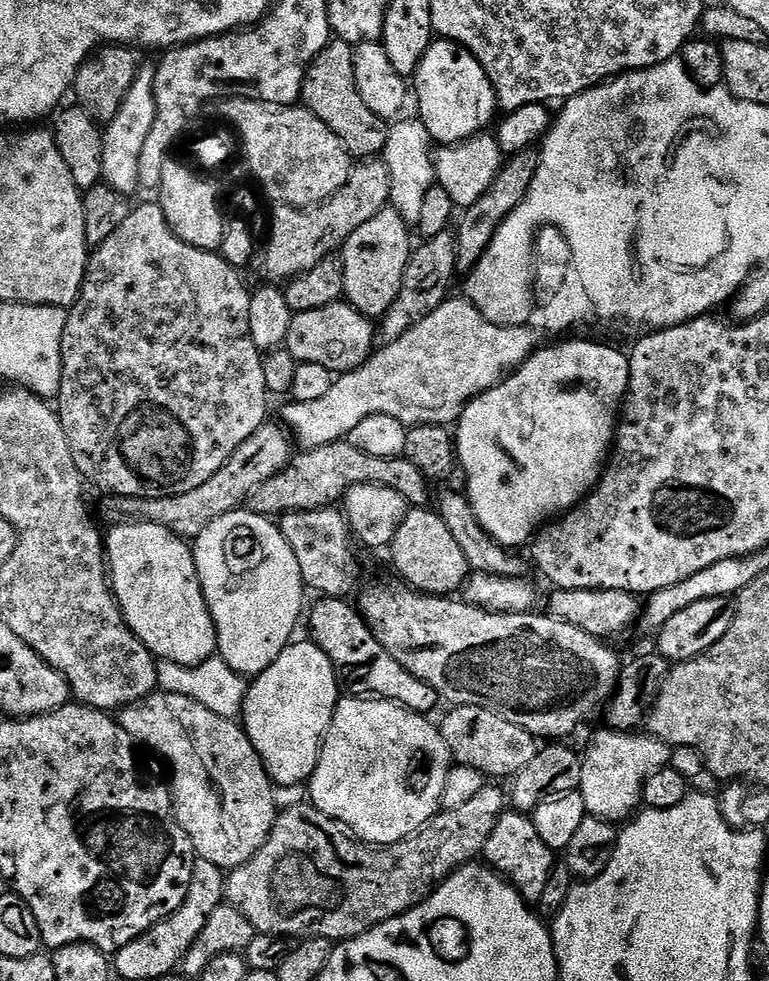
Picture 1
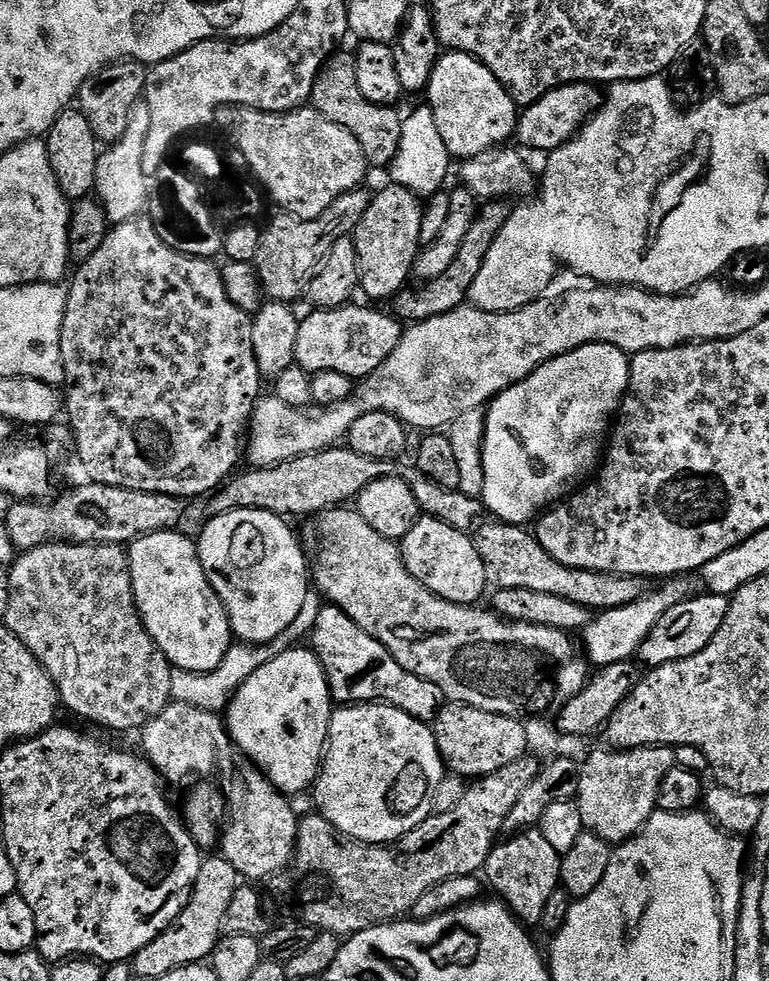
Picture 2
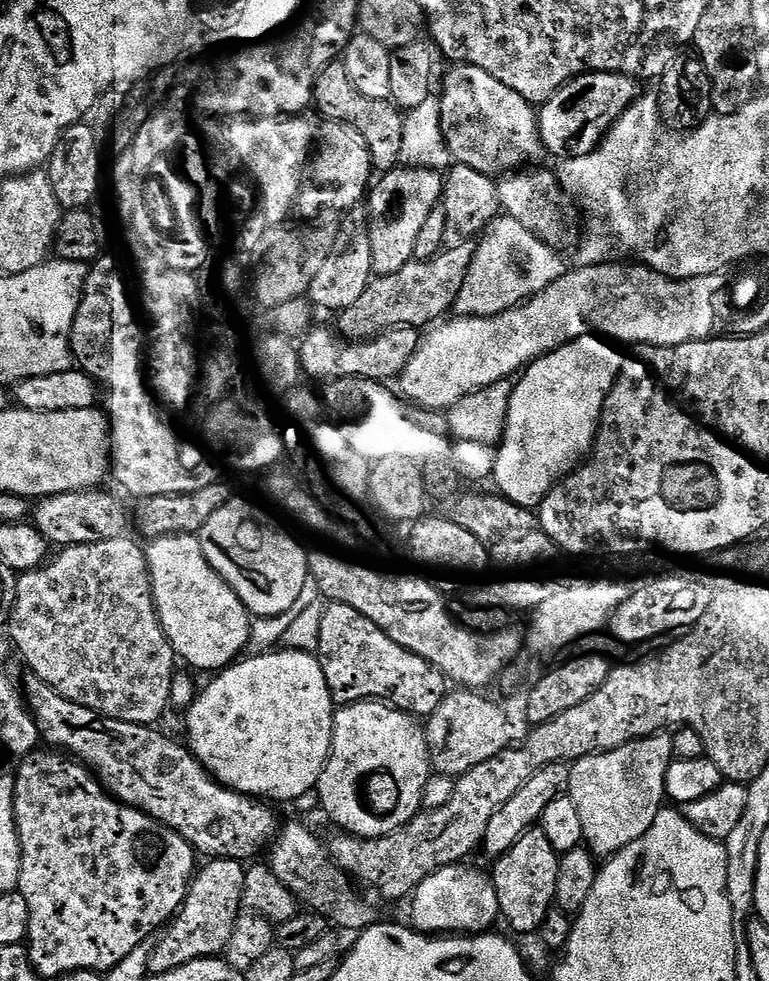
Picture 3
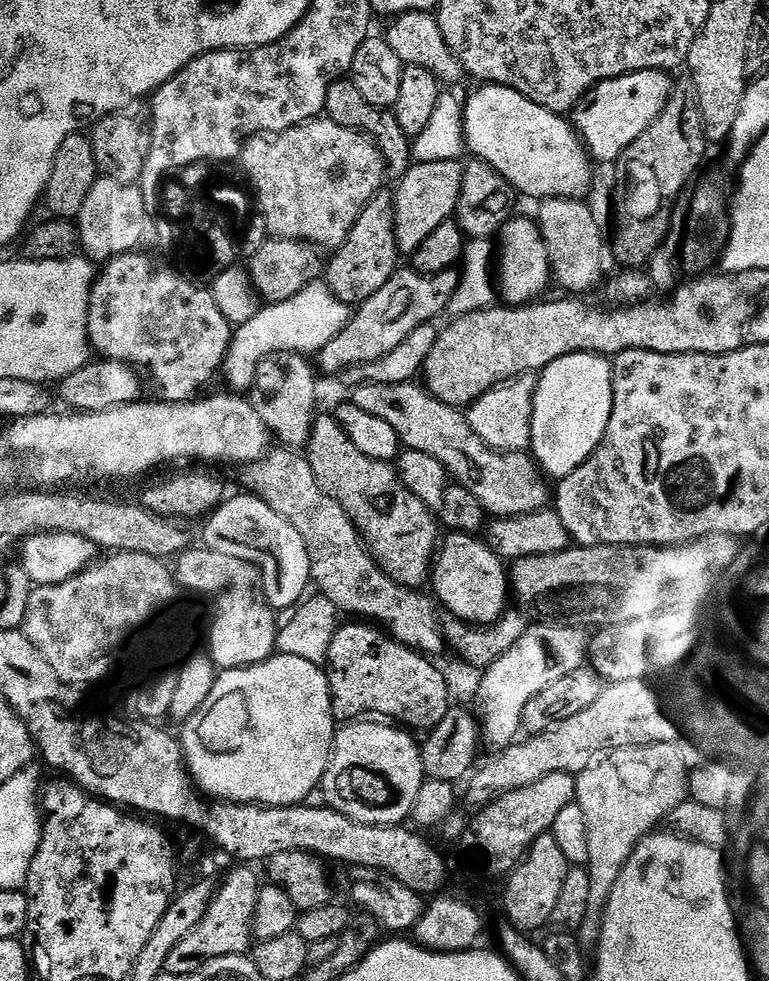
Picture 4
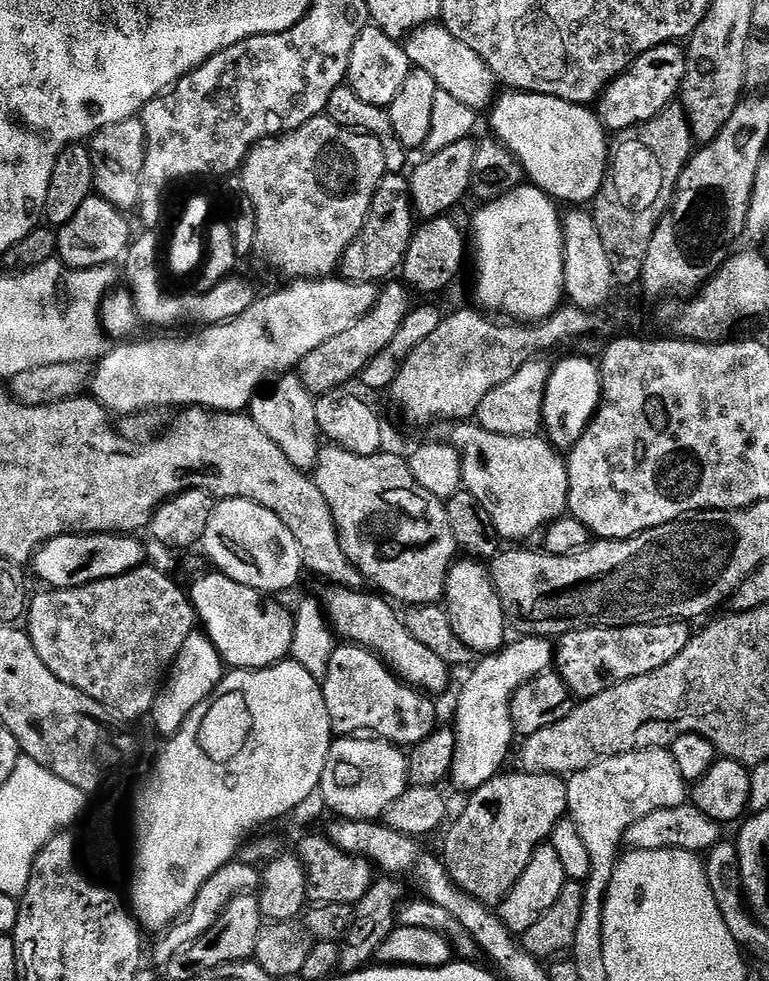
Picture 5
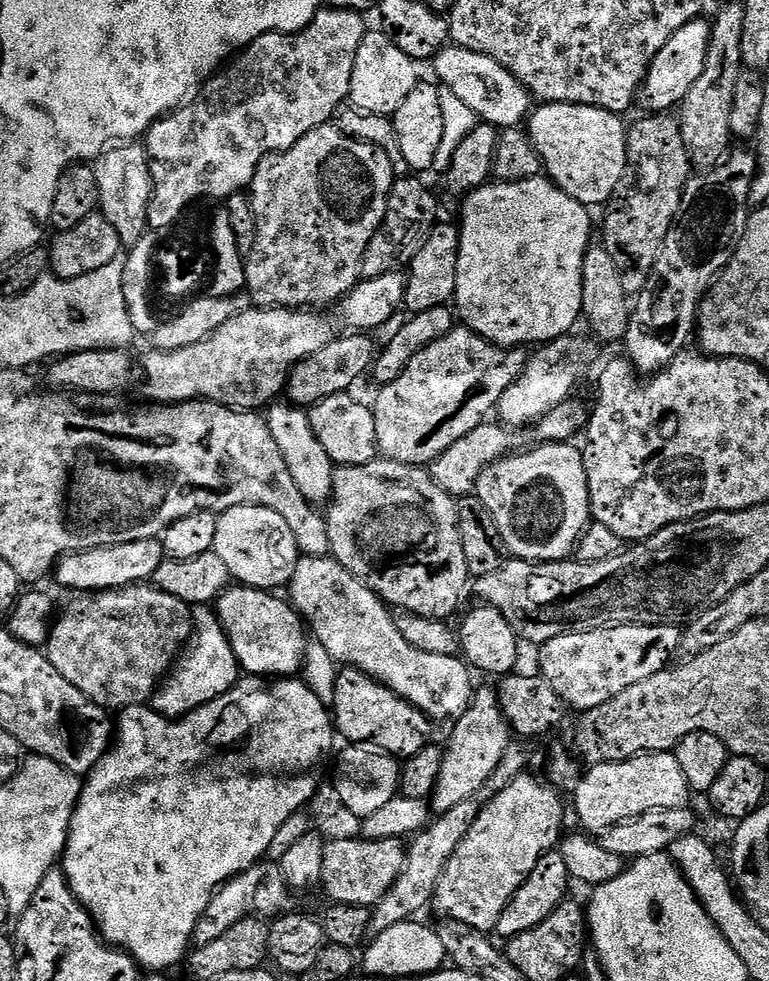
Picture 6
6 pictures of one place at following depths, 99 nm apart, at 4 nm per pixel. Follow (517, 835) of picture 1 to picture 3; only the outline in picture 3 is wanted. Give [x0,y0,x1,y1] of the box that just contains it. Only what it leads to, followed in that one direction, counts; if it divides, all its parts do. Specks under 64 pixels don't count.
[490,830,561,936]

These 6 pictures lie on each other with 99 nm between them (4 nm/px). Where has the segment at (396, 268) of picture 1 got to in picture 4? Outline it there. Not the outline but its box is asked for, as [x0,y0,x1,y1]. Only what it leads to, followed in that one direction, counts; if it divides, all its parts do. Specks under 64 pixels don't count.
[394,160,464,256]

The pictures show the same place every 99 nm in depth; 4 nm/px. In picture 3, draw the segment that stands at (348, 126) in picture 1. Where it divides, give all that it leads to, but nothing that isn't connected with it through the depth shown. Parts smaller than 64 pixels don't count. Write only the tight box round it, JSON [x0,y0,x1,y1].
[312,62,405,174]

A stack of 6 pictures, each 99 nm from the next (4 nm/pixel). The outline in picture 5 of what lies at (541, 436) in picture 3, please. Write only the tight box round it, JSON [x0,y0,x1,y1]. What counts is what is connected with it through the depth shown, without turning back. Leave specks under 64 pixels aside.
[543,354,601,450]

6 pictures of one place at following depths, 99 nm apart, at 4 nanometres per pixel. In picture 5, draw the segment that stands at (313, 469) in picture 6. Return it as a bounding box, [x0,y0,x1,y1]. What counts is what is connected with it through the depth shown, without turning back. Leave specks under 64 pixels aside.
[252,374,322,474]

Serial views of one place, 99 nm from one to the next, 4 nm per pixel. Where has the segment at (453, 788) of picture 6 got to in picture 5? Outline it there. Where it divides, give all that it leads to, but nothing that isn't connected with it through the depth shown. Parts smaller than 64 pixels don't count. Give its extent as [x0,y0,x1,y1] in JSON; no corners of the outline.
[450,635,554,794]

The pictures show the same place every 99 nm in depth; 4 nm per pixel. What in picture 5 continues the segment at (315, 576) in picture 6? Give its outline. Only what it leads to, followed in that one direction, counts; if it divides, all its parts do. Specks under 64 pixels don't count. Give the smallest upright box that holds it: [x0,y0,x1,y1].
[322,586,453,694]

